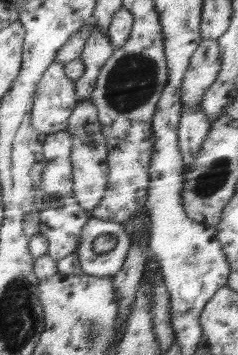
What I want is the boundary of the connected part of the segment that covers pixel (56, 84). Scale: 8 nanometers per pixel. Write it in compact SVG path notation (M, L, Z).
M55 61L38 86L34 125L47 135L68 130L70 118L79 106L78 84L66 73L66 64Z

